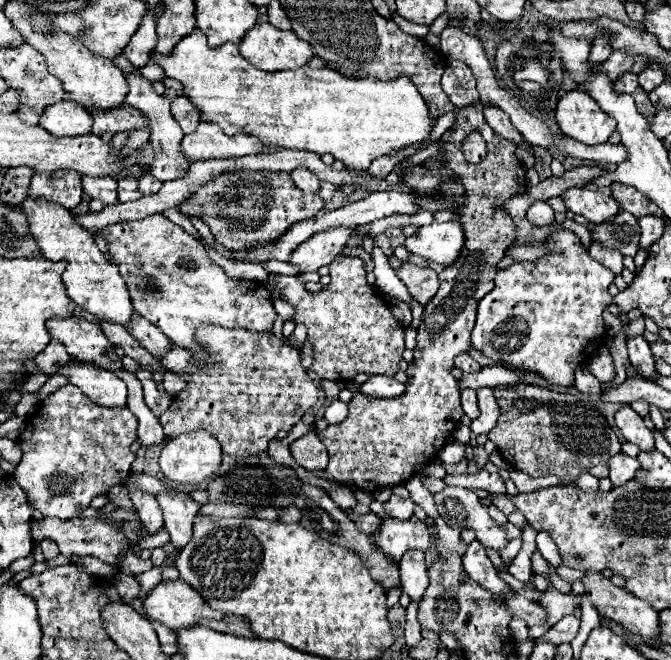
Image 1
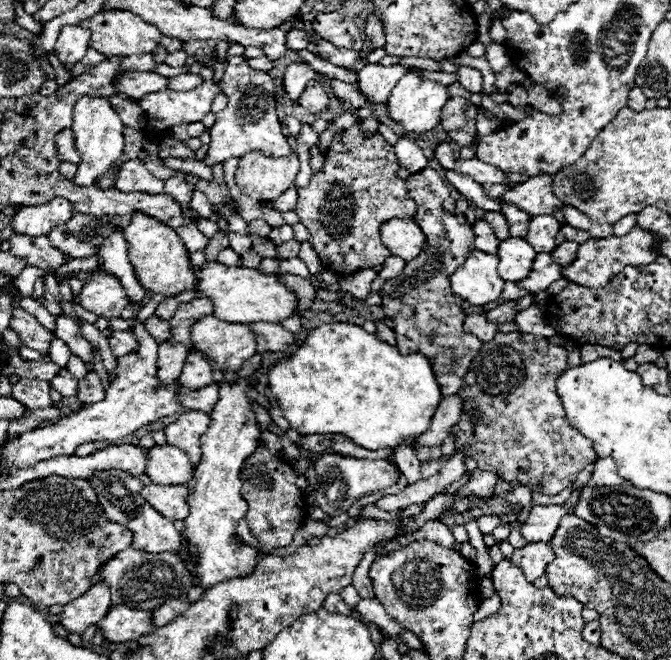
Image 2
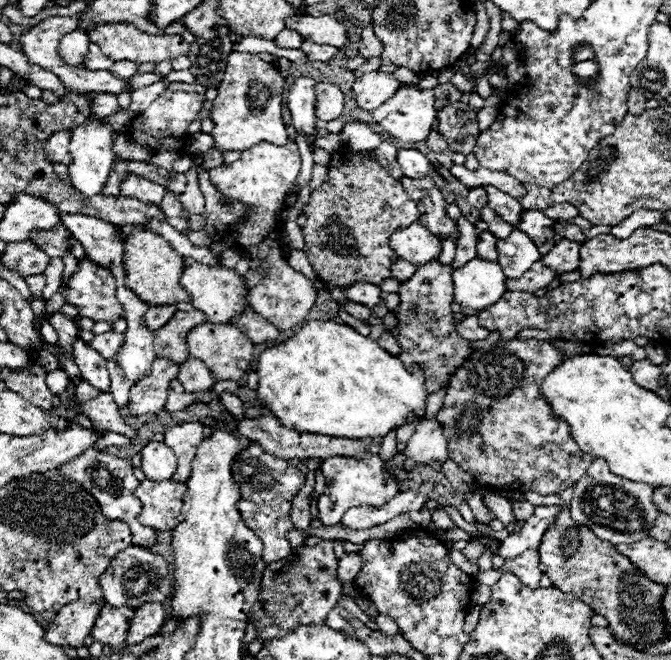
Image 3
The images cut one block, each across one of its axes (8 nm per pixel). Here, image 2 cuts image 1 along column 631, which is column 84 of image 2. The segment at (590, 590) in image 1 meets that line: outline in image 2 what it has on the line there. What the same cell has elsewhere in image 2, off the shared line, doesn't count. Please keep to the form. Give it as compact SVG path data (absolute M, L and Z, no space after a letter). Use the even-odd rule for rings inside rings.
M98 582L90 588L90 592L84 592L76 600L70 600L66 606L62 606L60 624L68 632L82 634L88 626L98 624L108 614L110 606L110 588L108 584Z

